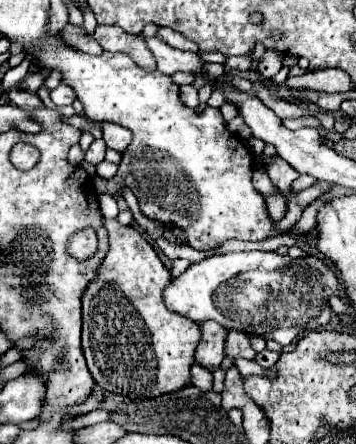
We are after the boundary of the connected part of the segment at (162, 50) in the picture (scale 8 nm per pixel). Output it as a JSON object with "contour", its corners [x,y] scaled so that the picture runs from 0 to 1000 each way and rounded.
{"contour":[[[402,81],[407,99],[419,104],[430,131],[441,135],[441,158],[458,167],[486,167],[497,158],[514,162],[548,162],[559,171],[570,171],[570,140],[559,135],[553,122],[542,117],[520,117],[520,113],[497,113],[480,108],[475,99],[463,99],[447,81]]]}

